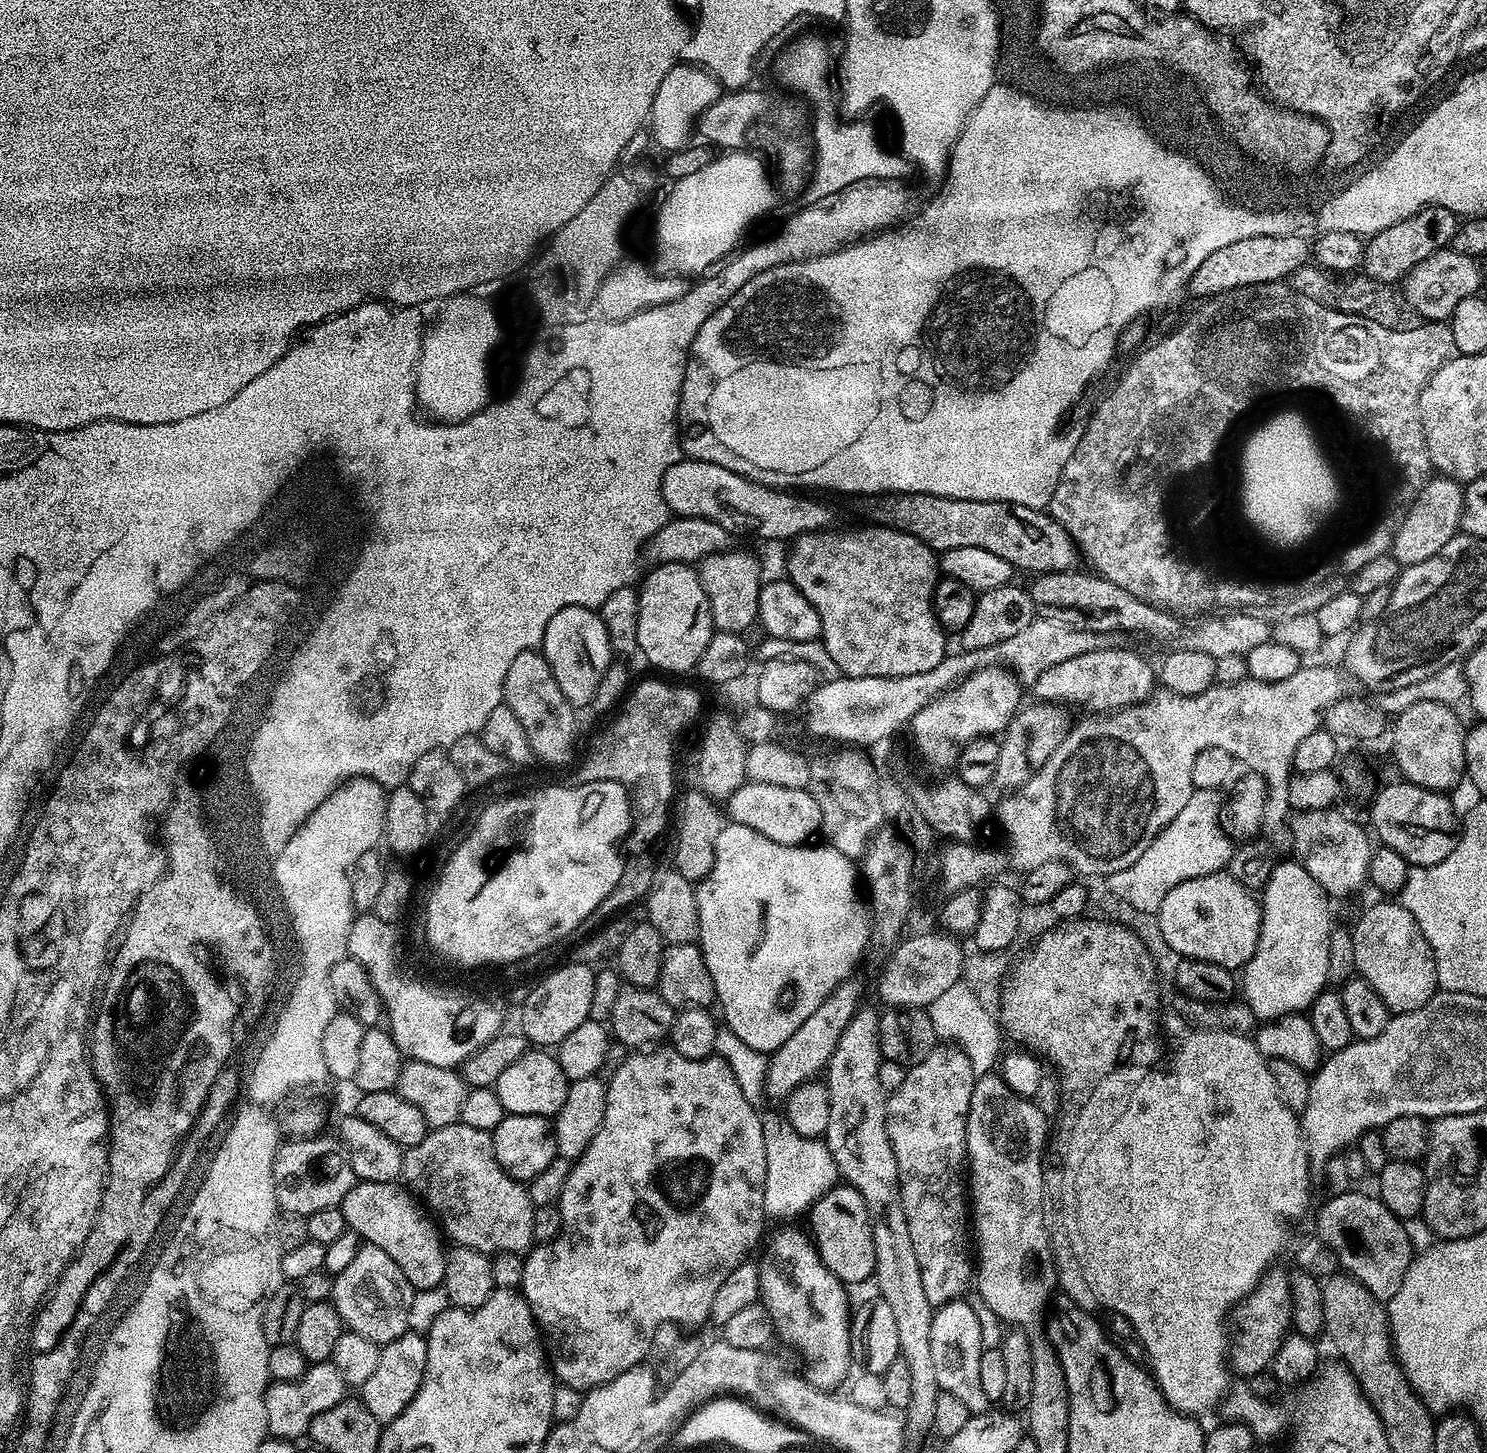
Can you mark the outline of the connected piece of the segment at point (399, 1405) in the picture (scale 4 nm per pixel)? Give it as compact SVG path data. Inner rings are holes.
M411 1330L402 1333L398 1338L394 1338L394 1342L381 1347L374 1374L370 1374L370 1378L366 1378L366 1382L359 1385L359 1399L381 1425L398 1418L398 1414L402 1414L402 1410L410 1406L414 1394L418 1394L418 1386L422 1386L422 1378L426 1370L427 1345L428 1341L421 1333Z

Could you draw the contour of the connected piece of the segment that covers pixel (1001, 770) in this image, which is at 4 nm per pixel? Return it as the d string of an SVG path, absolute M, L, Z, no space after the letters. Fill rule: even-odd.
M1032 702L1032 705L1021 707L1014 719L1006 725L999 737L998 766L992 784L1000 788L1018 790L1036 772L1046 766L1050 754L1058 750L1066 729L1069 727L1069 709L1063 704Z

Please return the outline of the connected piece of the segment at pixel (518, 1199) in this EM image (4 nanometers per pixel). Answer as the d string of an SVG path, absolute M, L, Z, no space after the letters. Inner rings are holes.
M459 1122L433 1128L422 1142L404 1149L400 1175L403 1183L427 1205L453 1245L485 1254L524 1254L533 1247L536 1208L530 1202L527 1187L502 1170L494 1154L491 1132L474 1130L474 1126Z

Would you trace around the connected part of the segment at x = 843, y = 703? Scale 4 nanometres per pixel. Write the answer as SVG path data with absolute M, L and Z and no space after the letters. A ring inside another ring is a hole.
M1059 618L1048 619L1052 620L1032 620L1030 626L1014 634L1014 638L1006 638L1006 642L993 648L959 650L953 656L952 653L945 655L934 670L926 670L922 674L886 678L843 675L827 679L830 681L819 683L805 700L806 730L816 738L830 738L840 741L840 744L869 748L873 740L886 736L888 732L899 733L903 728L907 729L918 710L926 707L931 700L937 700L949 688L956 687L965 676L971 676L979 668L1003 666L1015 672L1021 685L1031 686L1039 676L1046 674L1050 666L1058 666L1058 662L1066 662L1066 658L1078 658L1078 654L1090 654L1099 648L1109 647L1107 635L1075 628Z

